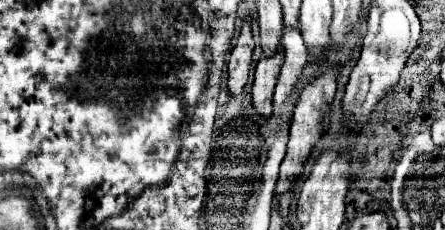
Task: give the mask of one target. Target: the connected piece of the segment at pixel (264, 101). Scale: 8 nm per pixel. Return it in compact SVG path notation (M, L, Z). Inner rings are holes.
M278 49L270 57L262 55L256 65L254 85L252 85L252 101L254 101L256 111L264 117L272 115L272 93L274 93L274 85L276 85L276 77L280 73L282 61L284 61L284 51Z

